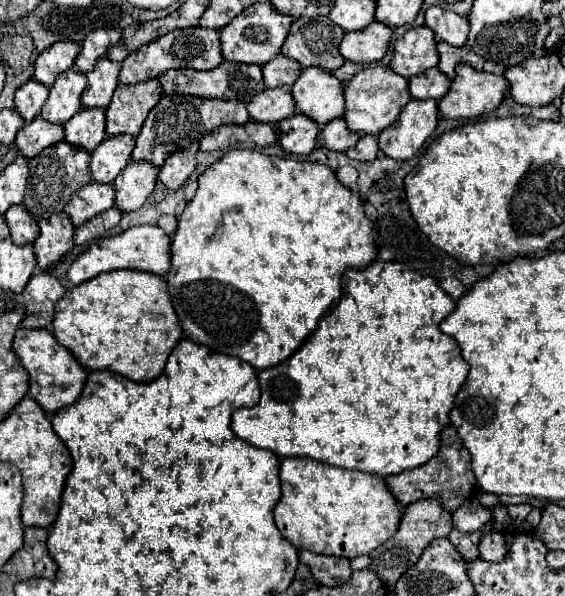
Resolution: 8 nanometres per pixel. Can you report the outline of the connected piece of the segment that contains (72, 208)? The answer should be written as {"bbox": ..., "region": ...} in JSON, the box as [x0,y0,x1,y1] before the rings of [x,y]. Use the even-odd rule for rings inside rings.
{"bbox":[64,181,114,227],"region":[[[92,181],[88,187],[72,195],[70,203],[64,207],[64,213],[68,213],[74,227],[78,227],[110,207],[114,207],[114,185],[100,185]]]}

